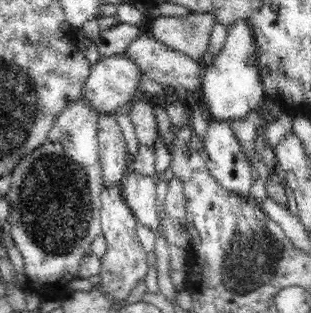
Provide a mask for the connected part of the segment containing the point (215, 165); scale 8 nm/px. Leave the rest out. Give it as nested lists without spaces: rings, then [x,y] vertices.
[[[223,120],[210,121],[205,134],[204,148],[198,146],[207,172],[223,187],[237,193],[248,194],[253,178],[252,166],[237,140],[231,123]]]

